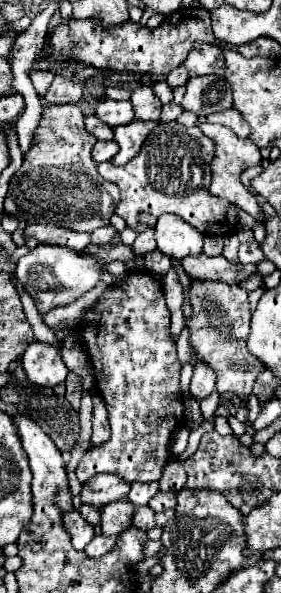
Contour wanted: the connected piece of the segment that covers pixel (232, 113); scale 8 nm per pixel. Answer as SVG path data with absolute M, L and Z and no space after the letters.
M227 108L227 110L221 110L221 112L213 112L205 120L211 122L211 124L229 126L231 130L235 130L235 134L241 134L241 138L247 138L251 134L249 122L245 122L243 114L239 110L235 110L235 108Z

